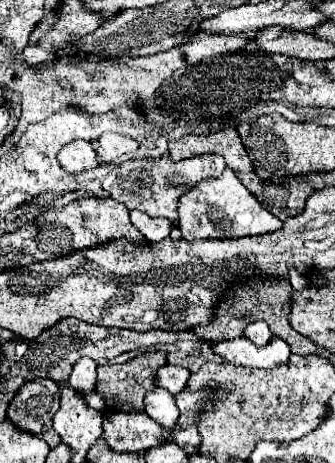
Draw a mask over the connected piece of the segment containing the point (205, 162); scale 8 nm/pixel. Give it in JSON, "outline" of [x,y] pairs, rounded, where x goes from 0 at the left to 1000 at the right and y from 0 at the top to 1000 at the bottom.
{"outline":[[[591,335],[531,352],[507,343],[400,343],[340,361],[304,391],[304,408],[334,430],[370,438],[382,451],[412,451],[448,469],[490,469],[525,486],[537,425],[609,387],[651,387],[669,365],[675,352],[657,335]]]}

